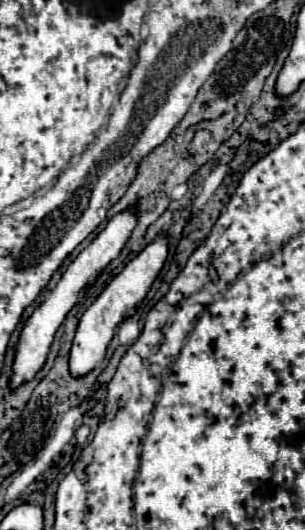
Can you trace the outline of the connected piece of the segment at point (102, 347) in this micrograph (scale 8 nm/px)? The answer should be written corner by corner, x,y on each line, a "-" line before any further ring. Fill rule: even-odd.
161,233
155,241
151,241
135,259
131,259
125,269
115,275
111,279
111,283
103,289
103,293
93,301
93,305
83,313
79,325
77,325
77,333
75,333
75,339
73,339
73,347
71,347
71,353
69,353
69,369
71,369
71,375
73,377
83,377
87,375
91,369
95,369
103,359
105,359
105,351
107,351
107,345
109,341
113,339
115,335
115,329
117,325
131,317
137,309
137,305
145,299
147,291
151,289
153,281
157,279
159,271
163,269
165,265
165,259
167,259
167,251
169,251
169,235

